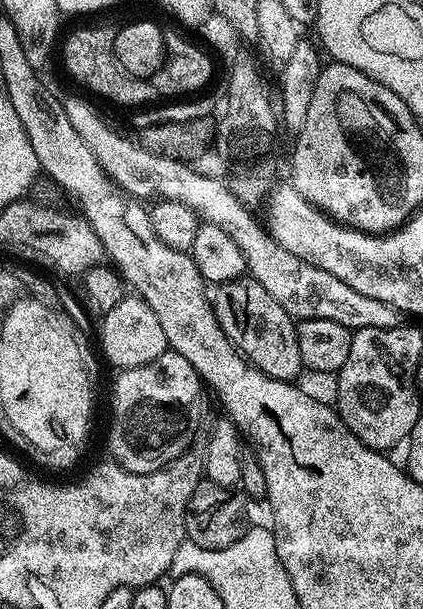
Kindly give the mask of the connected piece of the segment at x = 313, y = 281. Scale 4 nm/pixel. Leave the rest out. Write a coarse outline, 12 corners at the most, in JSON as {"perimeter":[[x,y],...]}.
{"perimeter":[[83,98],[69,124],[132,199],[217,225],[296,320],[352,331],[398,310],[285,252],[226,181],[122,138]]}

